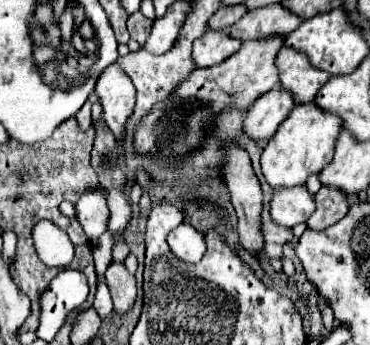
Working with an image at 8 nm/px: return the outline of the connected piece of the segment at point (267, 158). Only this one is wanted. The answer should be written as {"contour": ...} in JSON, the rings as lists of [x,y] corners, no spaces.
{"contour":[[[296,105],[284,123],[278,127],[272,141],[262,151],[260,165],[262,175],[272,189],[280,187],[296,187],[306,185],[306,179],[314,173],[320,173],[328,161],[332,161],[332,149],[336,145],[336,137],[340,133],[340,121],[332,117],[332,113],[320,113],[316,105]]]}

